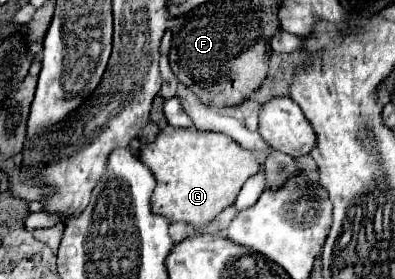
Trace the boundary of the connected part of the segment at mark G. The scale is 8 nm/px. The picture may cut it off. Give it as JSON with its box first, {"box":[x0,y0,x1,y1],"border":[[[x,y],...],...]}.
{"box":[141,126,261,228],"border":[[[171,126],[163,128],[153,144],[141,148],[141,162],[153,172],[157,180],[157,188],[151,198],[153,214],[161,214],[169,222],[185,222],[193,228],[205,228],[207,224],[211,224],[221,210],[225,210],[235,202],[245,180],[249,180],[261,170],[255,152],[239,146],[225,134],[203,134],[197,132],[195,128],[171,128]]]}

